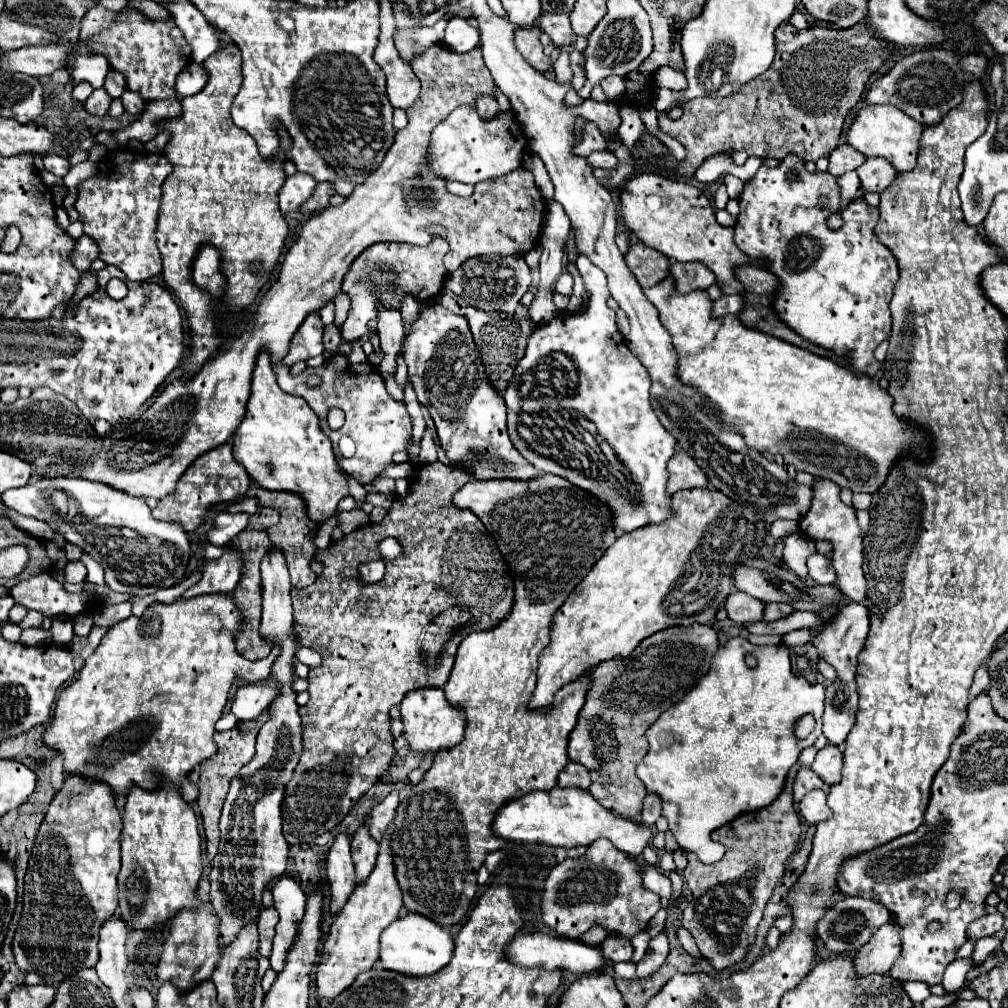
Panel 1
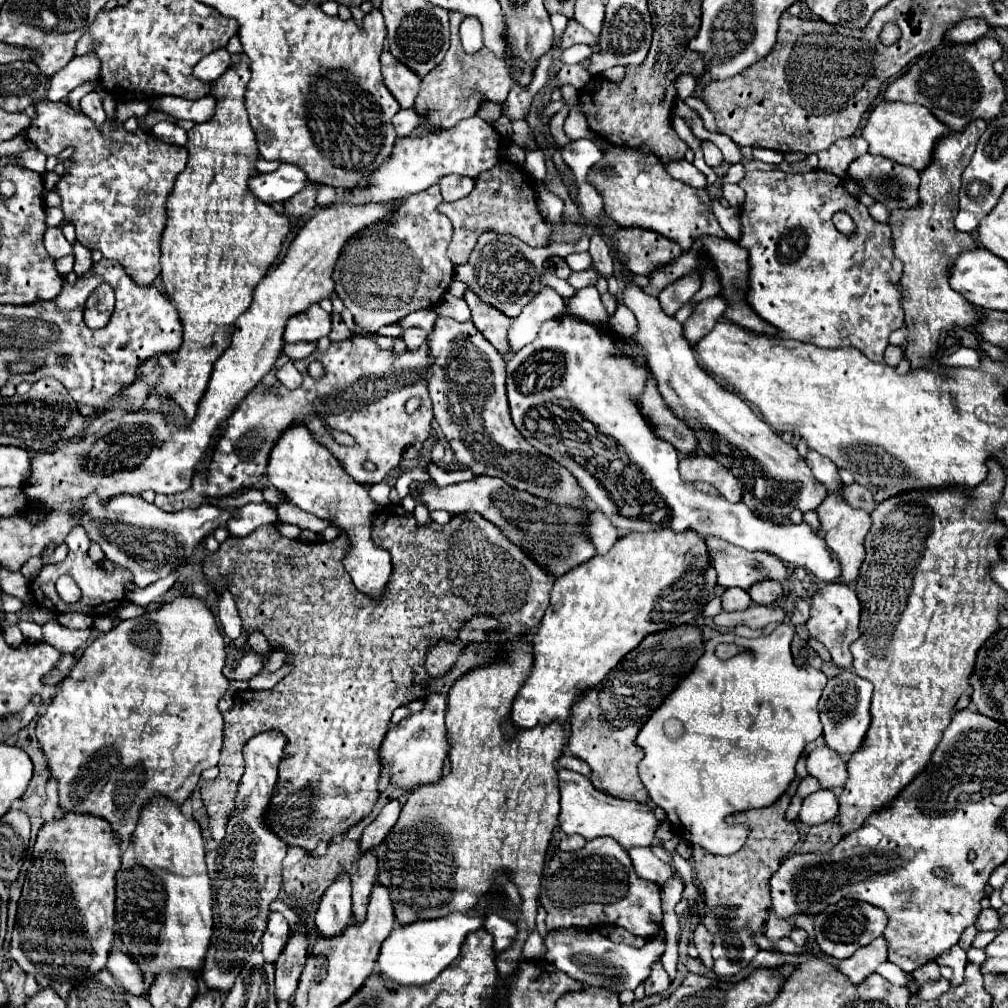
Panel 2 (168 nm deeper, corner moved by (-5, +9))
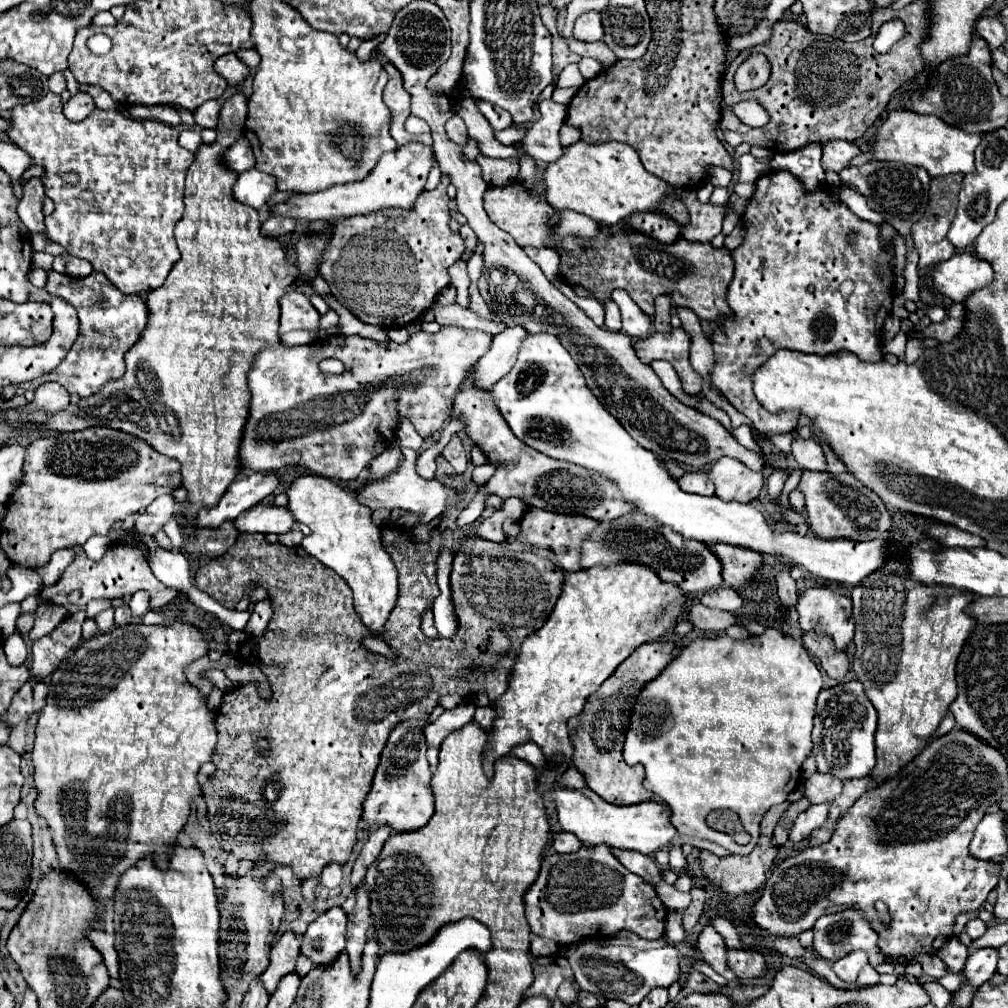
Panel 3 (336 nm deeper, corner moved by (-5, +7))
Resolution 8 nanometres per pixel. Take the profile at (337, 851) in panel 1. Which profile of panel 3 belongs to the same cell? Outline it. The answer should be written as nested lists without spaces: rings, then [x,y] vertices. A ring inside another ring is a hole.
[[[332,907],[318,915],[316,921],[312,921],[304,933],[304,945],[302,953],[312,959],[312,963],[330,963],[346,945],[346,913],[342,907]]]

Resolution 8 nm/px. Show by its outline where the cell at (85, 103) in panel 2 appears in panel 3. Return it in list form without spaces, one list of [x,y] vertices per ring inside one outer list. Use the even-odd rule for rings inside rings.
[[[78,93],[72,95],[72,99],[64,105],[64,115],[70,121],[84,121],[94,109],[96,109],[94,99],[88,93]]]

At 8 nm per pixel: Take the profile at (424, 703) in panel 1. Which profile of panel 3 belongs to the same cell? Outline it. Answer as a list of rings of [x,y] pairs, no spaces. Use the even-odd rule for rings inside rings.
[[[396,725],[388,737],[388,743],[380,755],[380,763],[374,775],[374,783],[372,783],[372,791],[368,793],[366,801],[364,801],[364,825],[370,829],[376,829],[378,825],[390,825],[394,831],[402,833],[402,831],[414,831],[420,829],[428,823],[428,819],[434,813],[434,793],[432,793],[432,771],[430,771],[430,763],[426,759],[426,737],[422,727],[404,727],[404,725]]]

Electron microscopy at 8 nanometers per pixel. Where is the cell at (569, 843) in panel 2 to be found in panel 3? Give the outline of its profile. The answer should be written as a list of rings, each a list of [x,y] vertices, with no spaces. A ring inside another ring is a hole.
[[[560,833],[554,839],[554,849],[558,853],[576,853],[580,847],[582,847],[580,839],[576,839],[576,835],[572,835],[572,833]]]

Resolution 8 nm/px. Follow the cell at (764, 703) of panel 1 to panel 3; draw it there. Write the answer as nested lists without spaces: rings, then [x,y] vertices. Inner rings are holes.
[[[766,629],[766,633],[762,637],[748,637],[744,641],[732,639],[727,635],[717,636],[716,639],[710,637],[700,637],[694,643],[690,643],[688,647],[684,647],[680,651],[680,655],[660,673],[660,677],[656,677],[656,681],[648,683],[648,687],[644,687],[644,691],[640,693],[640,699],[634,705],[634,715],[630,721],[630,727],[626,731],[626,741],[624,741],[624,759],[628,765],[636,765],[642,763],[646,769],[646,777],[642,781],[642,785],[652,791],[654,795],[658,795],[672,813],[672,825],[678,829],[678,833],[688,835],[688,837],[698,837],[698,839],[706,839],[712,841],[724,849],[728,849],[734,855],[748,855],[752,851],[752,841],[758,837],[758,823],[764,815],[764,811],[768,811],[772,805],[778,805],[782,801],[786,801],[788,793],[796,789],[798,781],[800,781],[800,767],[802,761],[806,759],[806,755],[812,749],[812,741],[810,741],[810,733],[812,733],[812,721],[814,721],[814,711],[816,711],[816,697],[822,689],[822,673],[816,667],[816,663],[812,661],[812,657],[808,655],[808,651],[802,647],[800,641],[794,641],[792,637],[780,633],[778,629]],[[718,809],[732,809],[740,815],[740,821],[744,825],[744,829],[750,833],[750,843],[748,845],[736,845],[734,839],[730,839],[728,833],[720,833],[714,831],[712,827],[708,827],[706,817],[712,811]]]

